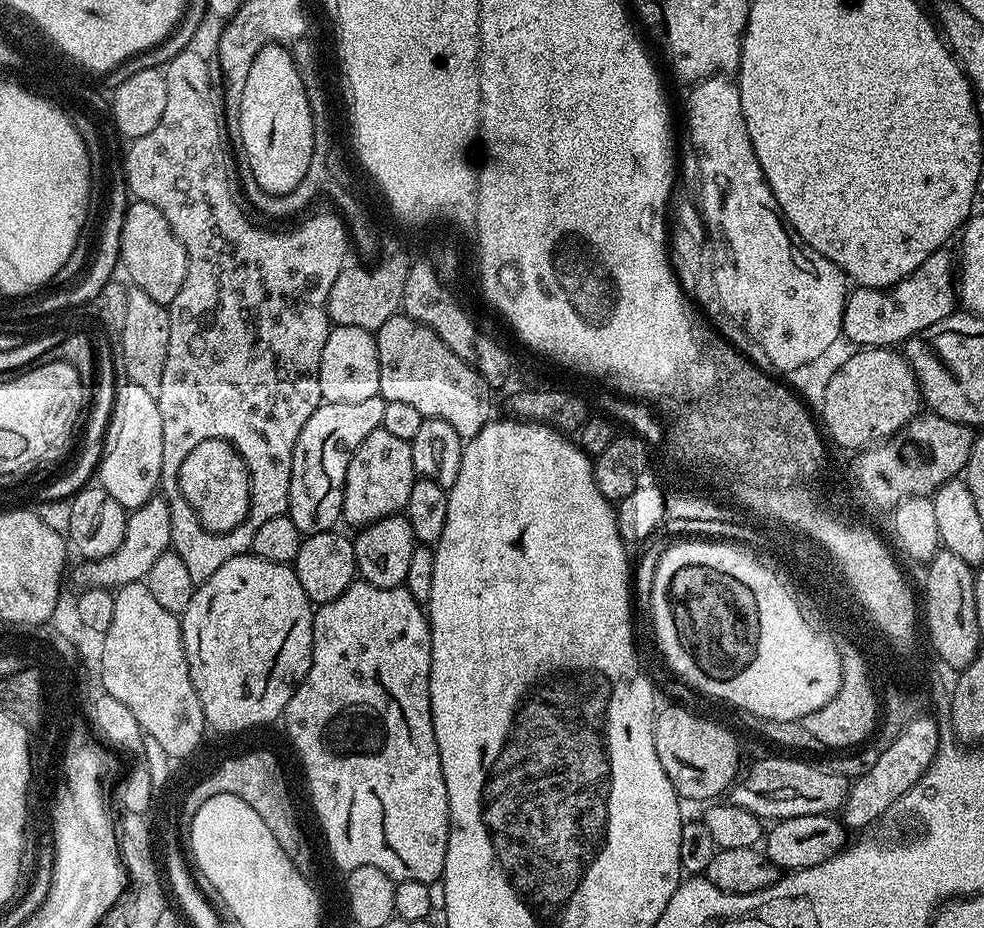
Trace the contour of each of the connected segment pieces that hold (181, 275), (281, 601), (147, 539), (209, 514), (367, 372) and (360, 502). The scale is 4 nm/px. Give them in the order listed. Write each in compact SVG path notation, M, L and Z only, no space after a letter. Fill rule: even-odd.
M133 199L127 205L125 218L122 222L121 248L119 263L122 265L122 272L132 279L131 283L137 288L141 288L154 302L167 306L174 302L174 294L182 290L182 282L186 278L186 250L182 242L170 230L170 222L150 202L142 202Z
M251 554L235 556L230 562L224 562L206 578L203 584L193 591L190 598L190 606L179 617L180 633L184 643L186 662L190 670L190 682L194 682L194 690L198 694L198 702L202 702L202 714L205 725L216 732L244 732L253 730L258 720L267 720L269 716L275 716L280 711L281 705L287 705L290 698L296 692L296 687L304 681L308 673L308 667L312 661L312 643L314 642L314 630L312 629L312 618L314 605L308 599L306 590L302 590L302 582L298 582L298 574L291 564L279 564L278 562L266 562L266 558L258 558Z
M163 498L148 500L141 508L133 508L128 512L128 525L122 538L122 546L114 550L112 556L83 565L84 580L88 583L85 585L112 590L122 584L143 581L148 575L150 566L154 566L154 562L158 562L158 558L162 558L162 554L169 551L171 542L172 531L167 500Z
M222 439L200 442L186 456L179 468L177 489L187 507L190 510L192 508L198 516L199 525L208 532L232 532L244 523L251 508L252 490L248 468L233 445Z
M333 325L322 350L319 385L323 401L327 404L366 402L367 399L379 395L381 368L378 366L375 335L358 326Z
M375 428L352 452L344 483L343 523L353 524L353 529L359 530L387 516L403 513L410 498L410 486L414 486L417 478L411 443L390 434L390 430Z

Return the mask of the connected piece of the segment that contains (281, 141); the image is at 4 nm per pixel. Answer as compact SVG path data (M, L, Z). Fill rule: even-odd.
M269 46L260 51L254 58L254 66L248 68L246 74L246 87L244 87L244 143L246 151L252 152L252 168L256 168L256 180L264 184L264 188L269 188L272 192L284 192L284 188L292 188L292 184L300 181L300 176L304 176L304 168L308 168L308 148L312 148L312 132L308 132L311 124L314 123L308 95L304 89L304 77L298 64L292 61L292 56L284 46Z

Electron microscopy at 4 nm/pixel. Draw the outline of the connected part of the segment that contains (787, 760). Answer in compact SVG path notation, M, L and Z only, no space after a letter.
M791 755L768 756L757 764L747 765L746 771L730 789L730 802L742 810L759 816L761 821L801 817L802 815L836 814L848 797L850 780L830 774L822 767L807 764L804 760L791 760Z

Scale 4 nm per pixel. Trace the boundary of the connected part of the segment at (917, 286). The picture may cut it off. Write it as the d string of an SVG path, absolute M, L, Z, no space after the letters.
M948 250L930 254L918 270L914 270L904 280L892 284L889 288L857 287L849 291L848 301L844 307L843 339L856 344L860 348L892 348L903 345L905 340L918 335L922 330L934 326L934 322L942 322L942 318L952 315L958 308L958 272L954 267L954 256Z

